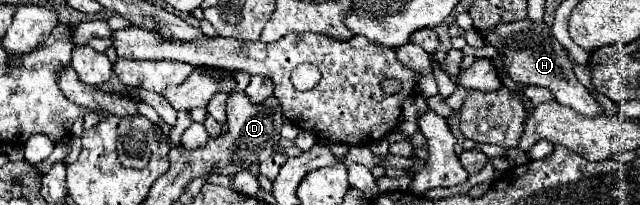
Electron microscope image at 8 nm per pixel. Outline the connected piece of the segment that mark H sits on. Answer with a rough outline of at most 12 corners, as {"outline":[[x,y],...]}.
{"outline":[[528,18],[482,32],[512,80],[546,86],[594,118],[602,106],[578,82],[550,26]]}

